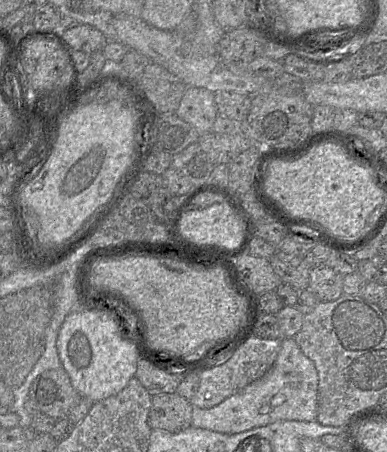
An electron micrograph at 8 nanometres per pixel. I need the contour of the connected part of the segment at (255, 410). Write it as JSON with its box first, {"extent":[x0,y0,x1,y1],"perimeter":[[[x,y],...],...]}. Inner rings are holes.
{"extent":[191,338,318,434],"perimeter":[[[285,338],[268,372],[220,404],[202,409],[193,407],[191,426],[222,434],[237,434],[278,421],[316,421],[318,372],[294,338]]]}

